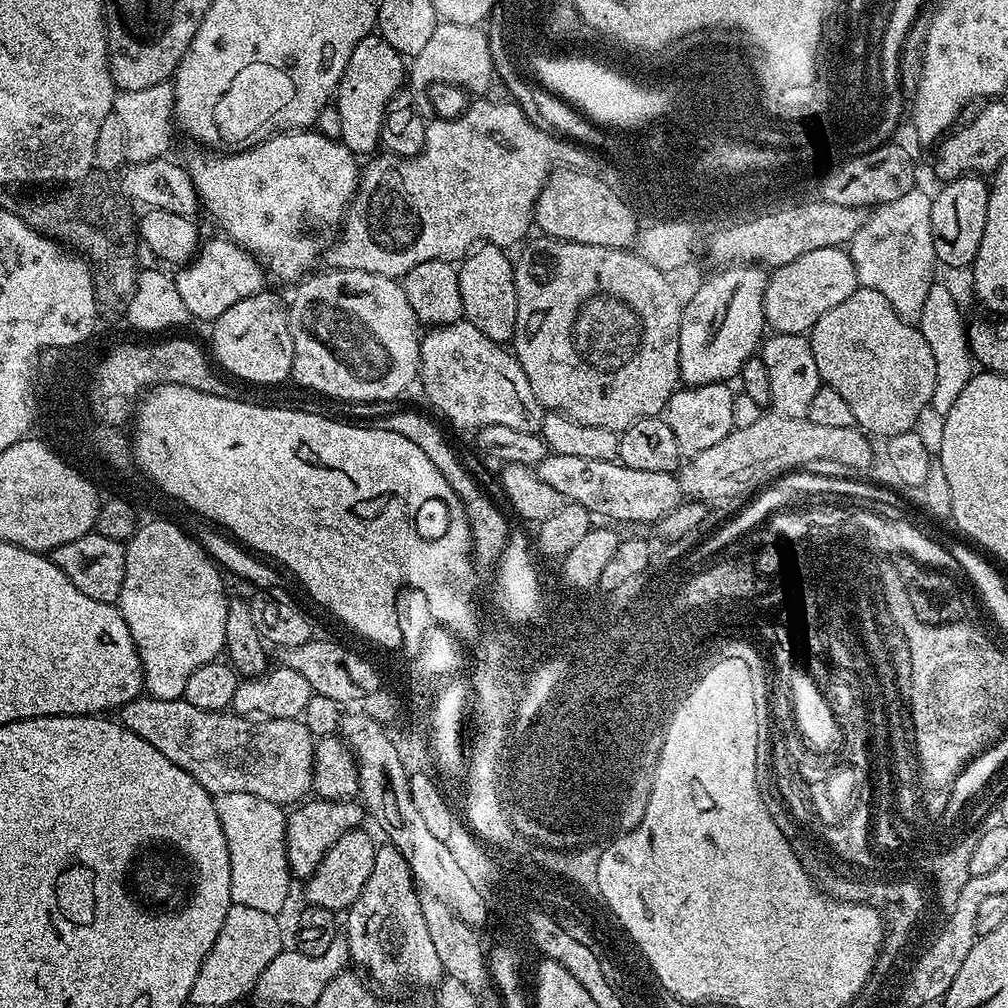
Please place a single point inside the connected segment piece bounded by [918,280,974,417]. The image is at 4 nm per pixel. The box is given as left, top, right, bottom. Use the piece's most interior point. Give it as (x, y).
(941, 324)

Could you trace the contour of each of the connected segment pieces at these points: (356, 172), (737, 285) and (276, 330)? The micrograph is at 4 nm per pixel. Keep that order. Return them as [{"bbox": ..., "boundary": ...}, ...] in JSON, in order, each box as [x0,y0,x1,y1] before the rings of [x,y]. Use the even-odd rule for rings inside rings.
[{"bbox":[186,130,362,282],"boundary":[[[281,130],[244,152],[196,151],[200,152],[186,160],[186,167],[203,211],[216,219],[217,226],[224,231],[221,233],[256,257],[269,277],[291,282],[307,277],[317,267],[316,255],[319,252],[321,255],[326,242],[331,241],[339,229],[348,202],[360,184],[362,168],[356,165],[353,152],[339,140],[326,138],[315,130]]]},{"bbox":[678,264,768,385],"boundary":[[[754,264],[724,266],[709,280],[702,281],[696,293],[686,300],[678,334],[680,379],[685,385],[735,381],[744,363],[757,355],[766,332],[764,295],[768,277],[763,267]]]},{"bbox":[211,290,294,385],"boundary":[[[271,290],[234,302],[234,306],[219,316],[211,328],[211,348],[220,354],[227,371],[240,373],[249,385],[280,384],[291,377],[294,342],[290,338],[288,309],[285,301],[280,301]]]}]

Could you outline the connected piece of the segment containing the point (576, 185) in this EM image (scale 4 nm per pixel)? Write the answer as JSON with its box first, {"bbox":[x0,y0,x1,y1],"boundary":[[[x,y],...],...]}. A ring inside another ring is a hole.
{"bbox":[533,170,640,247],"boundary":[[[576,170],[553,171],[540,191],[533,212],[535,225],[543,235],[557,240],[582,242],[584,245],[631,247],[640,229],[631,212],[620,204],[611,189],[605,187],[603,177]]]}

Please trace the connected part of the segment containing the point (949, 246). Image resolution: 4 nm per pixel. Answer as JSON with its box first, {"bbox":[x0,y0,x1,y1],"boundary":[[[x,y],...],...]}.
{"bbox":[932,174,990,269],"boundary":[[[969,174],[959,176],[956,180],[947,181],[940,193],[932,196],[933,204],[933,244],[936,259],[948,268],[967,269],[976,260],[978,246],[982,246],[982,230],[986,230],[986,206],[990,184],[983,175]]]}

